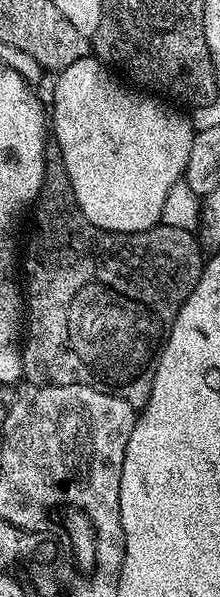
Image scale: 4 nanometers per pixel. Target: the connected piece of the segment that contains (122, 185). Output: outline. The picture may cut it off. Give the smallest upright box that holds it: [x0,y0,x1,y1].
[51,54,195,232]

